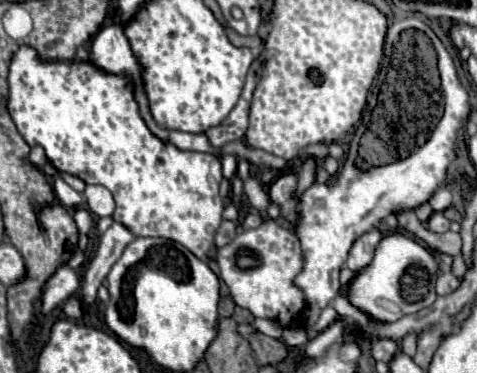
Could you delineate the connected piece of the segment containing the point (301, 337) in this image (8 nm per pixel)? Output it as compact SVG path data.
M283 329L283 341L289 347L301 347L309 341L309 337L303 329Z

